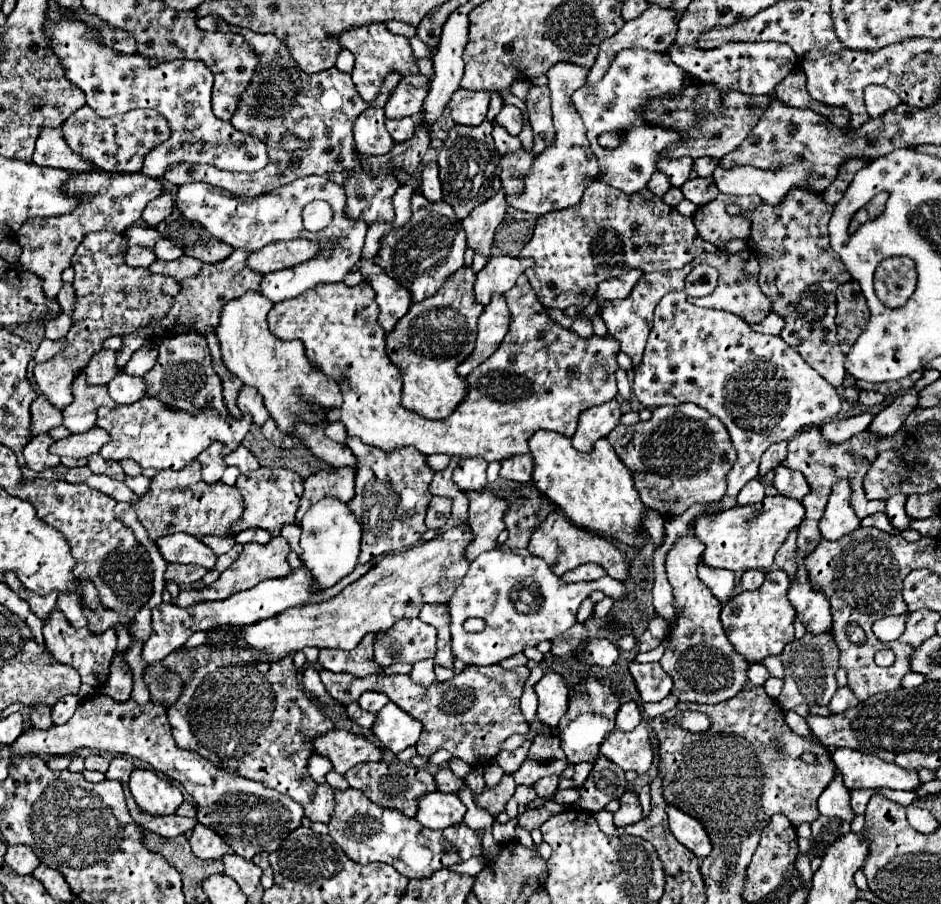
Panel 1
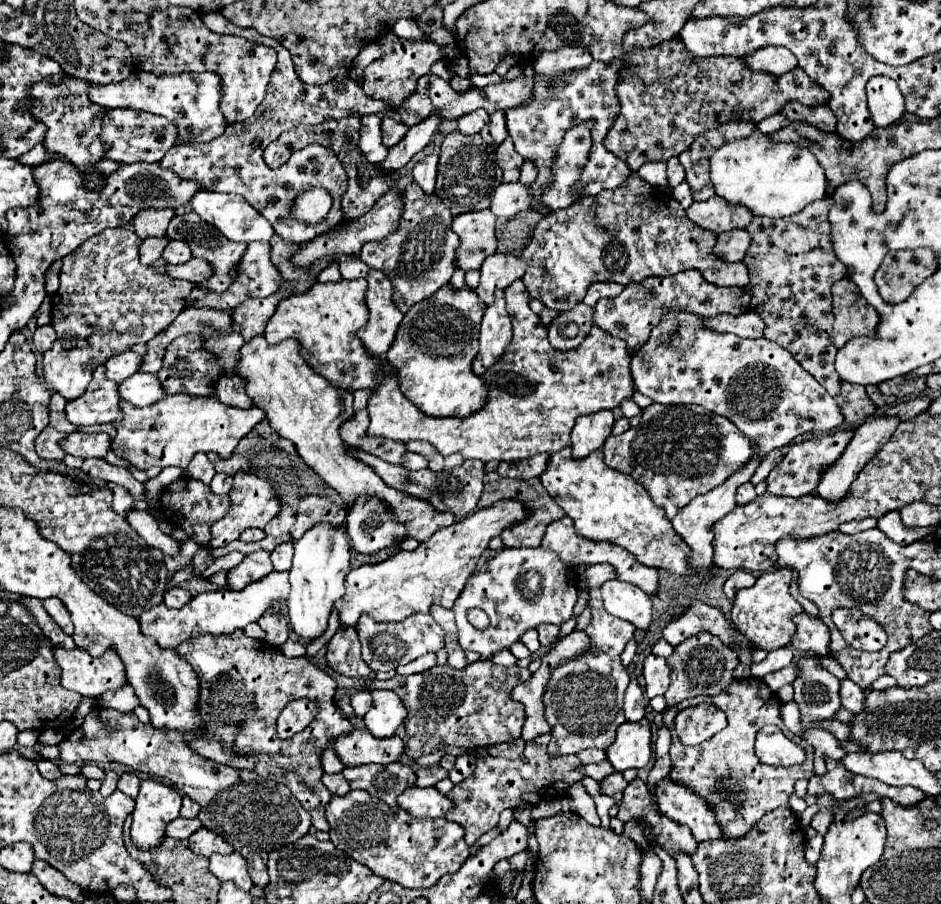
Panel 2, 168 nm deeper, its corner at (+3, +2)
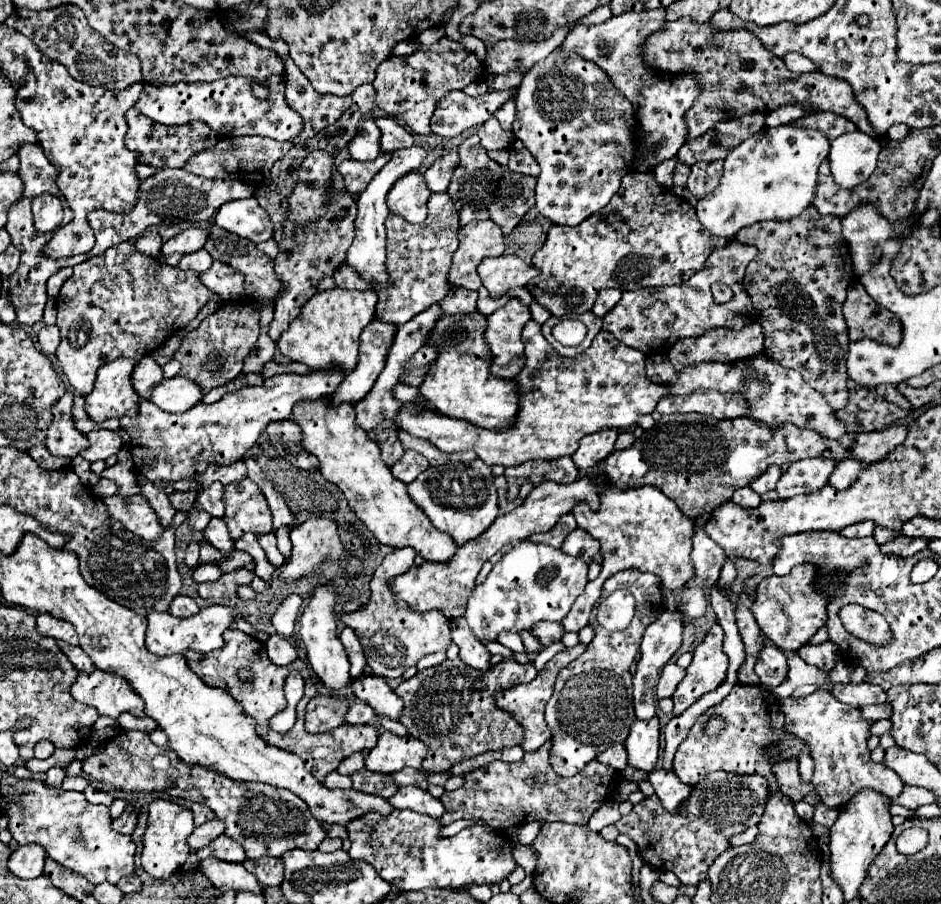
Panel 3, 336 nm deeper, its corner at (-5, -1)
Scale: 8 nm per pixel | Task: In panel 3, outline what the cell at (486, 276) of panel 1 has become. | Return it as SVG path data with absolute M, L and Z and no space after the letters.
M501 255L483 259L483 263L477 267L477 273L489 295L497 299L509 289L525 287L539 271L517 255Z

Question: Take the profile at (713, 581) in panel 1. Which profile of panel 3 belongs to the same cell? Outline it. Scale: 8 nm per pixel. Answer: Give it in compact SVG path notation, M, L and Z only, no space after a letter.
M613 485L599 487L601 489L601 507L599 511L591 511L589 505L579 503L573 509L577 525L593 535L601 543L603 555L603 571L595 581L589 581L585 593L573 603L569 615L561 621L563 631L577 633L589 623L589 615L593 603L601 597L603 581L623 569L639 569L649 571L653 575L663 577L663 585L669 591L681 589L693 577L693 563L691 563L691 547L693 547L693 519L681 515L677 503L665 497L657 487L645 485L639 489L625 489L619 491Z

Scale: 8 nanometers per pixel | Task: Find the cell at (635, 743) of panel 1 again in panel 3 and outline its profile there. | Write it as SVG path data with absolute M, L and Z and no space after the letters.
M653 717L649 721L633 721L625 741L625 751L629 765L647 773L653 771L659 757L659 719Z

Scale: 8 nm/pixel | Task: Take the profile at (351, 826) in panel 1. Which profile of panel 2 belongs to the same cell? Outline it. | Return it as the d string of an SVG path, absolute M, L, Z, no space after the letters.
M349 790L345 796L333 796L325 812L329 820L331 842L347 852L359 864L371 868L377 876L395 880L405 888L429 888L443 874L457 872L469 858L463 830L445 818L417 820L403 808L389 808L385 802L365 790Z

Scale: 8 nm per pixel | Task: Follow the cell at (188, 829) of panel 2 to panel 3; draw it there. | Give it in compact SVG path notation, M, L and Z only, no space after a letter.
M213 819L213 821L207 821L203 825L199 825L193 835L189 837L189 847L191 849L199 849L199 847L205 847L209 845L213 839L217 839L219 835L225 833L225 823L221 823L219 819Z

